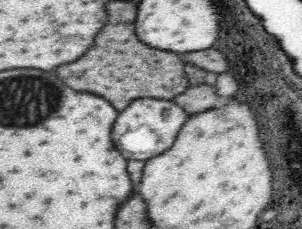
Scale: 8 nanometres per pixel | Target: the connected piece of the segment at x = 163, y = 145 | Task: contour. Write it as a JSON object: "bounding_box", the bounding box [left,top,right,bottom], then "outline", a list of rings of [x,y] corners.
{"bounding_box":[111,98,189,160],"outline":[[[155,98],[133,100],[127,106],[127,110],[123,110],[119,114],[119,118],[115,120],[115,128],[113,128],[111,136],[113,136],[117,150],[127,160],[149,160],[153,156],[163,154],[167,148],[171,148],[189,116],[188,112],[169,100],[155,100]]]}

